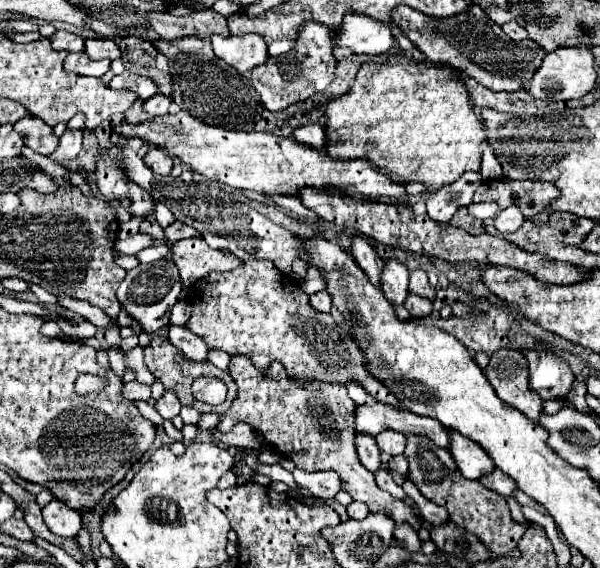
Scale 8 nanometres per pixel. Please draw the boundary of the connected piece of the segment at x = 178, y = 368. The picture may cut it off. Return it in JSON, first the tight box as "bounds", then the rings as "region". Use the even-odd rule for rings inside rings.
{"bounds":[145,336,237,412],"region":[[[153,336],[151,342],[145,346],[145,364],[147,364],[149,372],[151,372],[157,380],[161,380],[161,382],[165,384],[167,390],[173,390],[173,392],[179,396],[179,400],[181,400],[183,406],[195,406],[199,412],[225,412],[225,410],[229,408],[231,400],[233,400],[231,394],[237,394],[237,384],[235,384],[235,380],[229,376],[229,372],[219,370],[217,366],[211,368],[209,362],[193,362],[193,360],[189,360],[185,354],[181,354],[181,350],[177,350],[167,338],[161,338],[161,336]],[[199,376],[217,376],[219,380],[223,380],[223,382],[227,384],[227,388],[229,388],[227,400],[225,400],[223,404],[219,404],[219,406],[209,406],[209,404],[197,402],[197,400],[193,398],[191,384],[193,384]]]}

